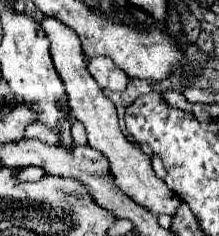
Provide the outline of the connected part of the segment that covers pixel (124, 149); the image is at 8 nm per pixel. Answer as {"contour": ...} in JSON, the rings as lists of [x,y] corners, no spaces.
{"contour":[[[44,17],[40,27],[44,29],[48,41],[50,41],[50,55],[54,61],[54,67],[66,87],[66,95],[68,95],[68,107],[70,107],[70,115],[78,121],[84,123],[86,133],[88,133],[88,145],[98,149],[100,153],[104,153],[110,161],[110,169],[116,177],[116,185],[130,197],[134,199],[134,203],[146,207],[148,211],[160,215],[172,215],[176,213],[176,209],[180,207],[180,199],[174,195],[174,191],[170,191],[166,187],[164,181],[160,181],[152,169],[152,161],[146,153],[140,151],[140,147],[136,147],[134,143],[130,143],[124,133],[118,127],[118,117],[116,117],[116,107],[114,103],[102,93],[102,89],[98,87],[98,83],[92,79],[92,75],[86,69],[84,57],[82,57],[82,47],[80,47],[80,39],[78,35],[74,35],[74,31],[70,27],[66,27],[64,23],[60,23],[58,19],[52,17]]]}

